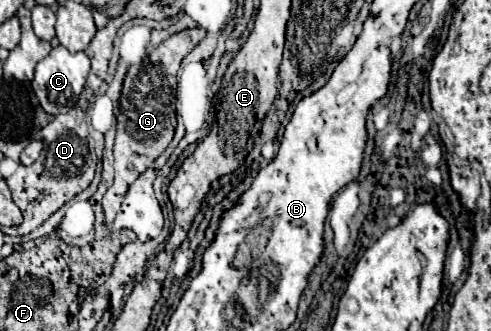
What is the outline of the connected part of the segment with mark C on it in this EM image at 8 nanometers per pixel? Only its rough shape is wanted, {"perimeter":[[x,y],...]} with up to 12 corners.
{"perimeter":[[64,46],[36,64],[32,90],[48,114],[68,112],[90,60]]}

